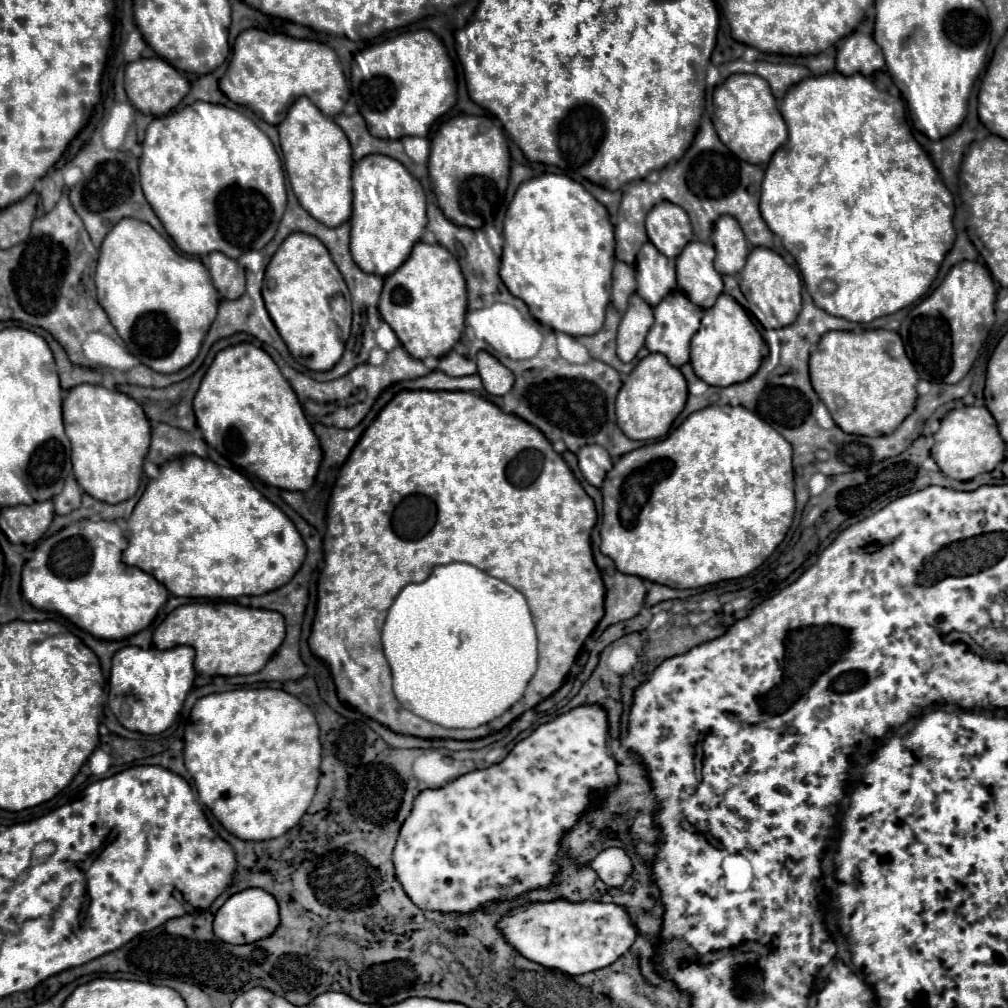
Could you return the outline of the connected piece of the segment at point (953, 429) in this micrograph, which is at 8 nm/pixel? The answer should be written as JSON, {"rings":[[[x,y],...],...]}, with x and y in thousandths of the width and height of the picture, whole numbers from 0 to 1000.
{"rings":[[[954,403],[940,409],[933,421],[933,427],[927,431],[925,454],[933,466],[946,476],[964,476],[970,470],[984,468],[996,456],[996,450],[996,437],[988,427],[984,411],[976,403]]]}

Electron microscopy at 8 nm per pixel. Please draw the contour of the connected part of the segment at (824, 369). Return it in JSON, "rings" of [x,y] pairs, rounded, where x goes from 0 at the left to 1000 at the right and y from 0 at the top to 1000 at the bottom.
{"rings":[[[875,325],[817,331],[804,353],[804,375],[827,419],[841,431],[885,431],[907,407],[911,395],[911,371],[897,349],[893,331]]]}

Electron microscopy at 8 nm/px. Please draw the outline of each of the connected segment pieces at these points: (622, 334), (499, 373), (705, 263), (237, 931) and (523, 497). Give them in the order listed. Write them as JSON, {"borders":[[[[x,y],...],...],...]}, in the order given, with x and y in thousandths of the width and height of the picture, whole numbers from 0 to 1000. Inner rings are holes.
{"borders":[[[[627,292],[623,308],[615,317],[611,335],[611,349],[617,359],[625,359],[633,351],[633,347],[639,343],[639,335],[647,319],[647,304],[643,304],[633,292]]],[[[474,349],[474,371],[480,385],[490,393],[500,393],[510,383],[508,367],[504,367],[484,349]]],[[[687,238],[671,256],[673,286],[694,306],[704,306],[716,292],[716,274],[708,266],[708,244]]],[[[246,881],[246,883],[240,883],[236,887],[228,889],[218,899],[218,903],[212,909],[210,921],[212,921],[214,931],[218,931],[220,935],[226,935],[226,937],[248,937],[248,935],[254,935],[258,931],[268,929],[276,921],[276,917],[278,917],[276,895],[264,883]]],[[[399,387],[397,391],[393,391],[379,405],[379,409],[374,412],[371,419],[365,423],[365,427],[359,431],[359,435],[355,437],[355,440],[347,448],[343,460],[339,462],[337,472],[335,472],[333,482],[331,482],[331,488],[327,492],[323,520],[321,563],[318,567],[317,577],[315,577],[315,607],[313,607],[313,613],[312,613],[312,619],[310,619],[310,629],[308,629],[308,635],[306,635],[308,645],[313,651],[317,651],[319,655],[323,655],[323,659],[327,661],[327,667],[329,667],[329,673],[331,673],[331,679],[333,679],[333,685],[335,685],[335,692],[339,696],[347,698],[355,706],[375,714],[377,718],[381,718],[383,722],[387,722],[395,728],[417,730],[417,732],[472,734],[472,732],[480,732],[488,726],[498,724],[508,714],[512,714],[518,706],[530,702],[534,696],[542,694],[544,690],[548,690],[558,681],[558,677],[560,677],[562,669],[565,667],[571,651],[574,651],[577,647],[585,627],[591,623],[591,619],[599,611],[599,579],[597,573],[595,573],[595,567],[589,560],[589,552],[587,552],[587,544],[585,544],[585,526],[591,520],[589,496],[579,488],[579,484],[569,474],[569,470],[563,464],[563,460],[560,458],[560,454],[554,448],[550,448],[546,437],[536,427],[532,427],[532,423],[524,421],[522,417],[518,417],[510,411],[498,409],[492,401],[484,399],[482,395],[474,393],[472,389]],[[444,558],[468,560],[468,562],[480,565],[482,569],[488,569],[490,573],[496,573],[496,575],[504,577],[506,581],[510,581],[512,585],[516,585],[524,595],[524,601],[526,601],[526,607],[528,607],[528,613],[530,613],[530,621],[532,621],[532,627],[534,627],[534,665],[528,671],[528,675],[524,677],[520,692],[516,696],[512,696],[512,700],[504,702],[496,712],[492,712],[492,714],[488,714],[488,716],[484,716],[476,722],[470,722],[470,724],[446,724],[446,722],[440,722],[440,720],[433,720],[431,716],[415,712],[407,704],[397,702],[397,696],[393,694],[393,690],[389,687],[389,669],[387,669],[387,661],[381,653],[379,637],[377,637],[377,629],[379,629],[379,621],[381,621],[385,603],[389,601],[389,597],[397,589],[397,585],[407,577],[419,577],[421,573],[425,573],[429,563],[433,563],[437,560],[444,560]]]]}

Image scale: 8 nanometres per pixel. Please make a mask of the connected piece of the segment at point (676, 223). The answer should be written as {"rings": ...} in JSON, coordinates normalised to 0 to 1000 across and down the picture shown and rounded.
{"rings":[[[655,200],[645,208],[641,214],[641,230],[645,240],[663,256],[671,256],[687,238],[683,212],[667,200]]]}

